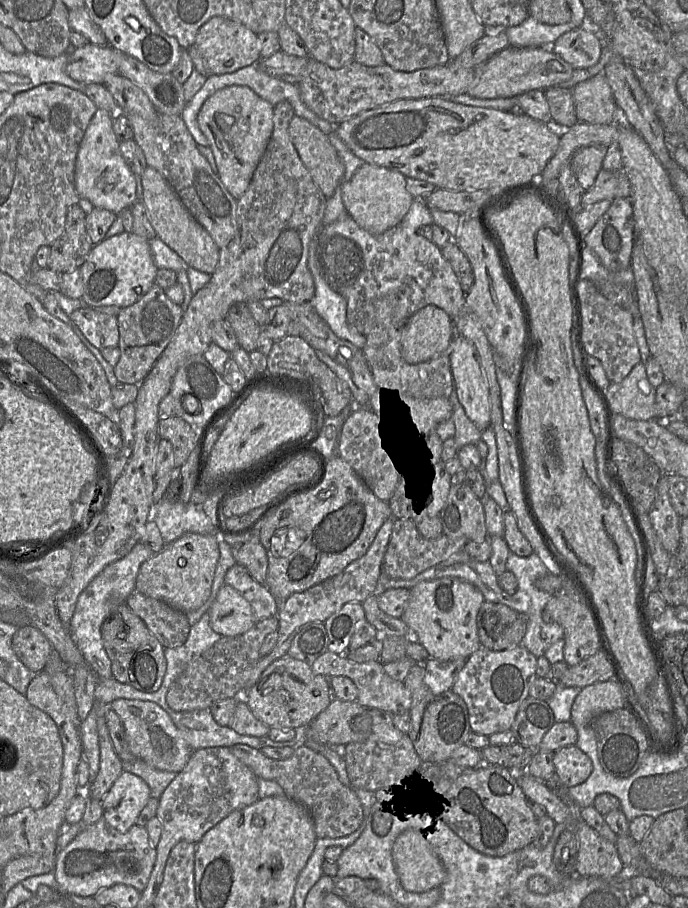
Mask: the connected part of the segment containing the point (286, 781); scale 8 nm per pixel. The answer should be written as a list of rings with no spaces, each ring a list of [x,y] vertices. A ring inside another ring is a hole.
[[[244,744],[230,749],[258,778],[277,782],[288,798],[308,809],[317,838],[345,837],[355,832],[362,823],[363,808],[355,790],[341,783],[335,768],[322,754],[304,744],[299,744],[293,755],[285,760],[271,759],[260,750]]]

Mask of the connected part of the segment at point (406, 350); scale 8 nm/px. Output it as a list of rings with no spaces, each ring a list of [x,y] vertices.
[[[428,305],[404,326],[401,356],[409,364],[427,362],[447,354],[453,337],[453,319],[443,309]]]

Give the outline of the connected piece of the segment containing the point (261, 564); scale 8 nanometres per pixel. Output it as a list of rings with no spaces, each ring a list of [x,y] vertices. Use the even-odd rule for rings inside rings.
[[[260,542],[234,544],[231,547],[231,552],[237,564],[245,567],[256,582],[265,585],[268,557]]]

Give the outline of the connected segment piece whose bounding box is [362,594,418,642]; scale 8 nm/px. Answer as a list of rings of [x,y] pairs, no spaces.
[[[370,595],[362,606],[366,620],[378,631],[380,636],[397,636],[406,641],[418,642],[415,632],[400,618],[384,613],[378,606],[378,597]]]

